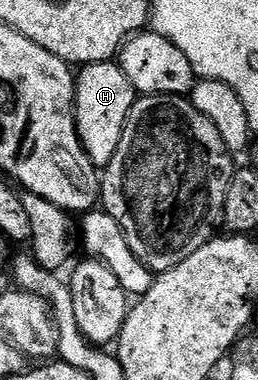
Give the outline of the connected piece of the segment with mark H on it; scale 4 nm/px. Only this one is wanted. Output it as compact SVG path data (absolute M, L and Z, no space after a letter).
M103 61L97 65L86 65L79 70L76 77L76 130L80 136L82 147L89 159L103 167L114 159L114 151L118 151L118 143L122 139L122 131L126 127L126 119L132 110L132 104L138 94L132 88L130 79L121 71L119 64Z

